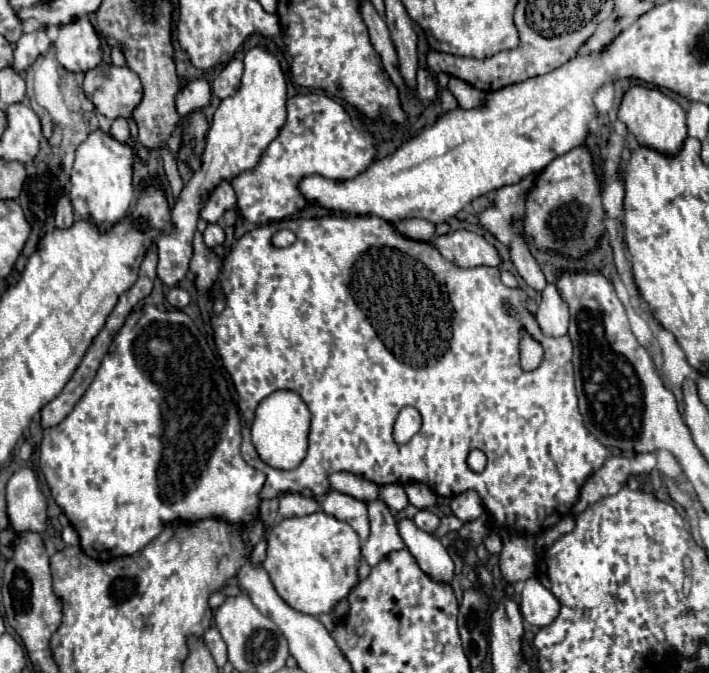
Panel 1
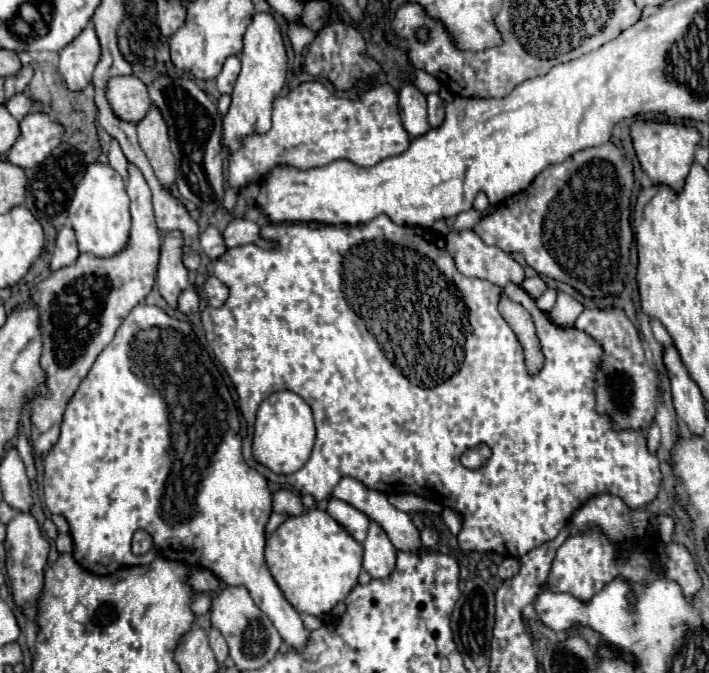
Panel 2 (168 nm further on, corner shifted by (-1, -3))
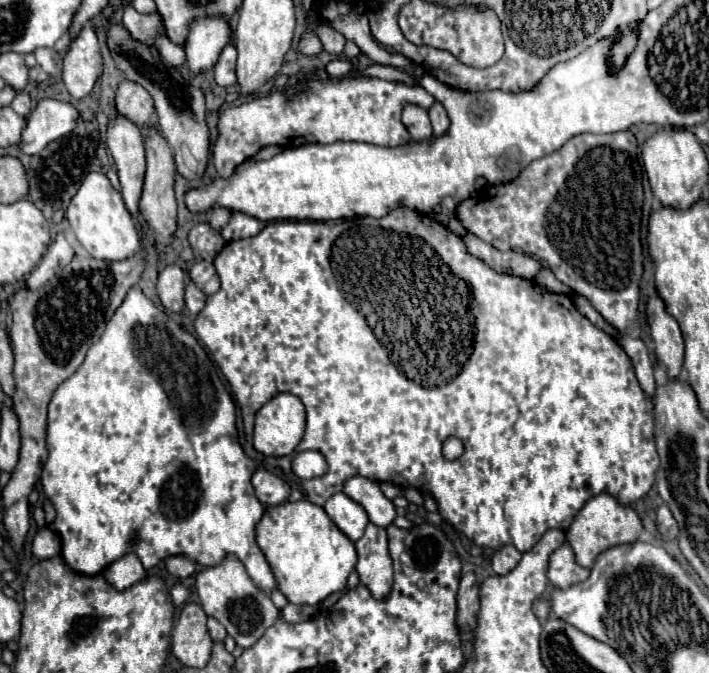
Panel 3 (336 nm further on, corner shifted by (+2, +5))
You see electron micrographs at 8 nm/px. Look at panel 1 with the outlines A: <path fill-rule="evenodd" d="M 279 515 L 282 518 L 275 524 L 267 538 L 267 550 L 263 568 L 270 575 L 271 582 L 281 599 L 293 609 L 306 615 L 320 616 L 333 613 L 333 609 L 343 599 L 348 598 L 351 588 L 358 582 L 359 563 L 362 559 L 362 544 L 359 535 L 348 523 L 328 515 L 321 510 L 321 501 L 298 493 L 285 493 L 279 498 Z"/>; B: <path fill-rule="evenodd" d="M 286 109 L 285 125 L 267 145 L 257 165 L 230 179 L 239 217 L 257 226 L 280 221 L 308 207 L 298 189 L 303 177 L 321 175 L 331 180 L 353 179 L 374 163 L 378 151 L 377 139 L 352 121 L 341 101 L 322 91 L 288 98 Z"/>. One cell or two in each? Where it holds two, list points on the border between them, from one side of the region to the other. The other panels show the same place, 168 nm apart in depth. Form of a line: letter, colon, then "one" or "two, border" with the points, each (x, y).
A: two, border (320, 509), (318, 508), (303, 516), (282, 518)
B: one

